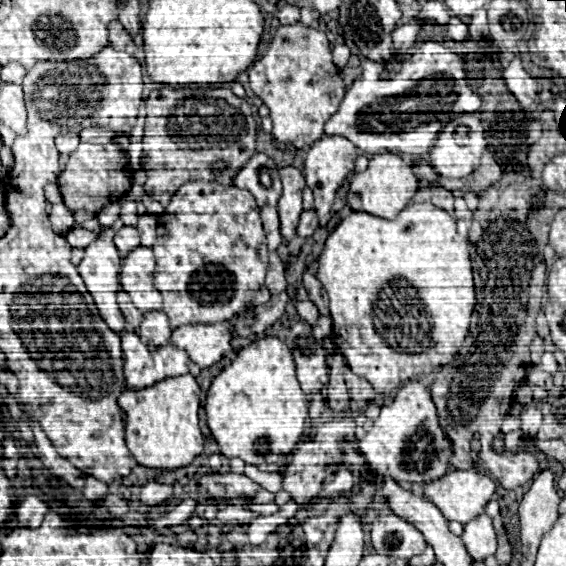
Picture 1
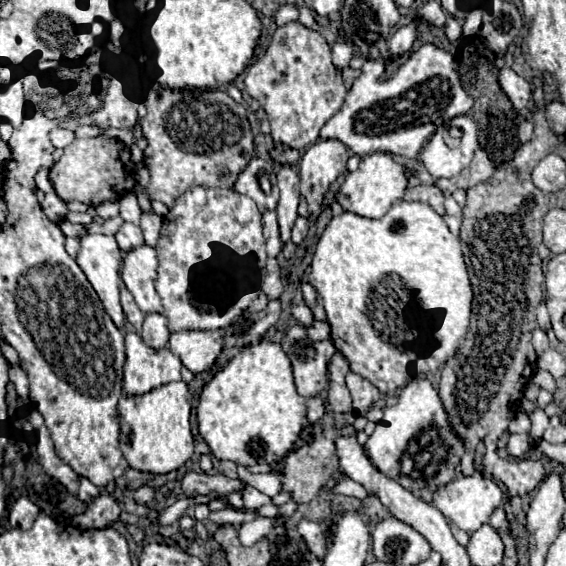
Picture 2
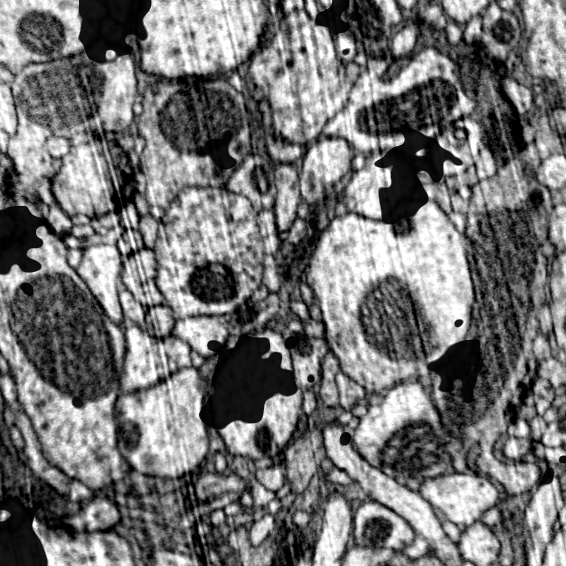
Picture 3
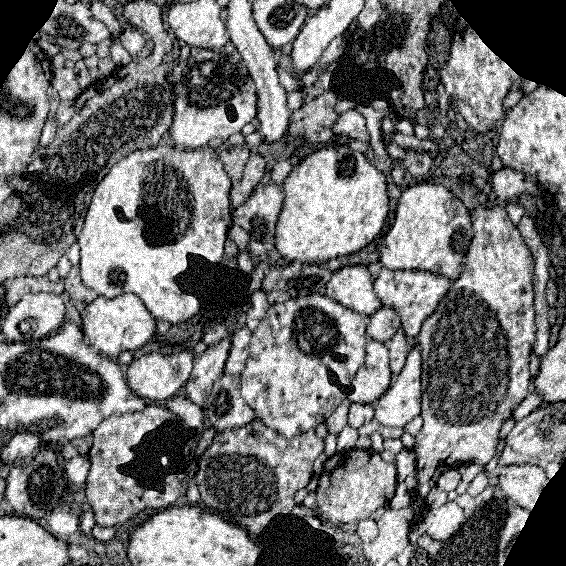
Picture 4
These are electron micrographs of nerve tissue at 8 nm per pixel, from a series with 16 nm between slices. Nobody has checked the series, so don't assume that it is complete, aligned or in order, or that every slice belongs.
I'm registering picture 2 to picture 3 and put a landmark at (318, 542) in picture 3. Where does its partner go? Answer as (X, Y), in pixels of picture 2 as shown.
(330, 556)

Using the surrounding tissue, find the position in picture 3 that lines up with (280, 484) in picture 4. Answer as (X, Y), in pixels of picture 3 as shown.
(164, 142)

